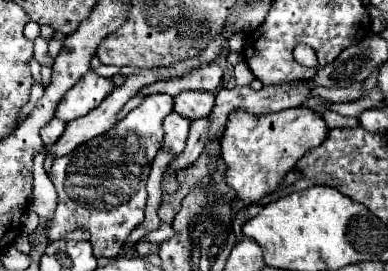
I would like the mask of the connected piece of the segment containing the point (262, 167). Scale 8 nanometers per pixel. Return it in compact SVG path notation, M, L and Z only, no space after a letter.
M307 107L285 109L265 117L253 117L237 111L227 121L221 137L221 159L225 163L225 183L245 203L259 203L265 195L275 191L285 175L295 169L297 161L311 149L319 147L327 137L325 121Z

